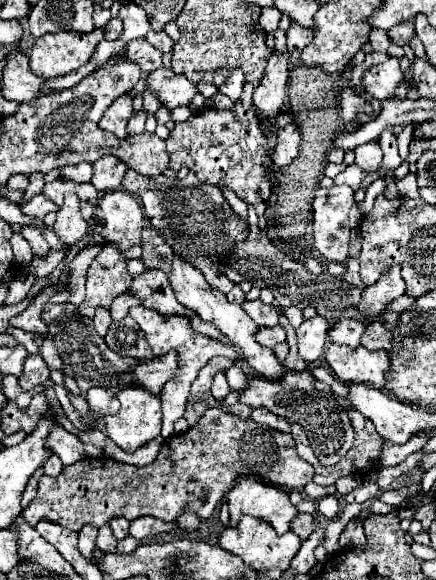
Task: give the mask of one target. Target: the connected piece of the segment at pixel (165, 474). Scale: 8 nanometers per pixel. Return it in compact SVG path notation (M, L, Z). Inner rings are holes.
M207 408L197 426L167 438L159 456L149 466L137 468L105 456L85 456L79 464L65 466L55 478L43 476L37 496L29 508L23 510L23 516L31 526L39 520L51 520L79 532L85 524L101 528L119 516L127 520L155 516L173 522L183 514L183 506L191 504L197 516L205 520L241 478L259 478L279 488L301 488L311 482L313 466L297 456L291 434L261 426L251 418L243 420L221 408ZM201 498L205 498L203 504Z

